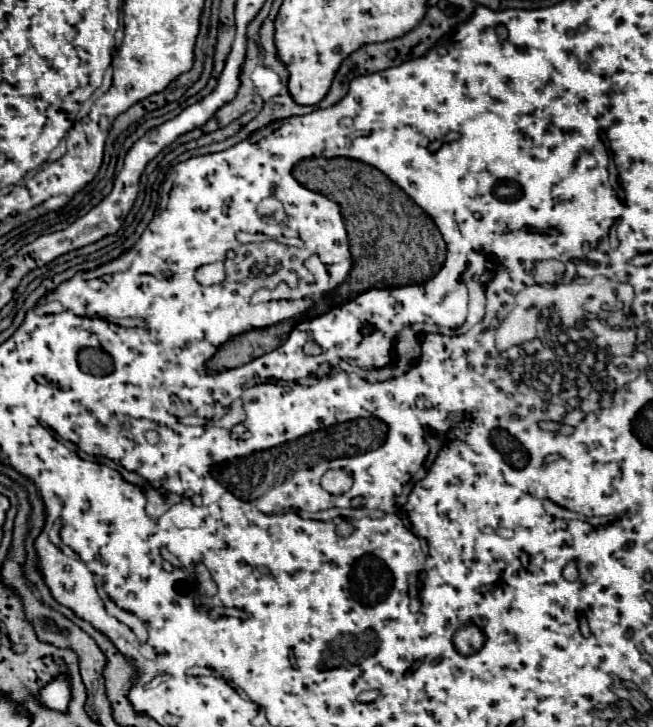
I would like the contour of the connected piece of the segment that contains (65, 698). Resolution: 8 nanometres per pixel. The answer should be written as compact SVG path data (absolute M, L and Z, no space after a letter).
M58 677L50 685L46 685L46 689L42 689L40 693L40 699L50 709L66 709L70 701L70 687L66 677Z

